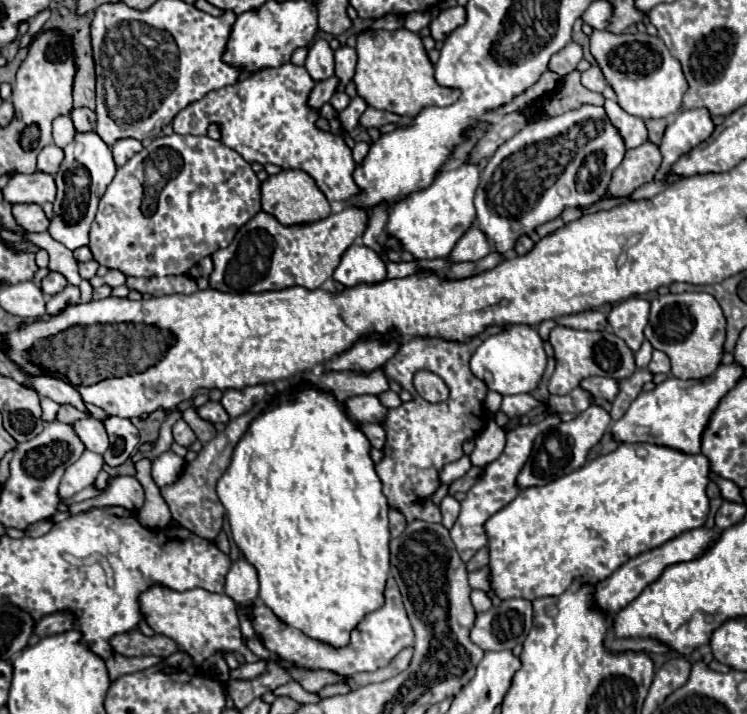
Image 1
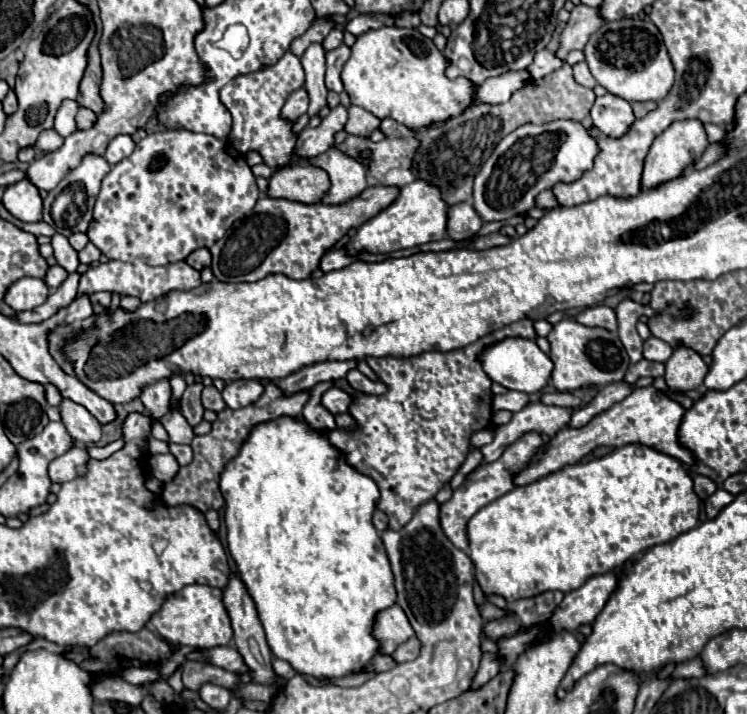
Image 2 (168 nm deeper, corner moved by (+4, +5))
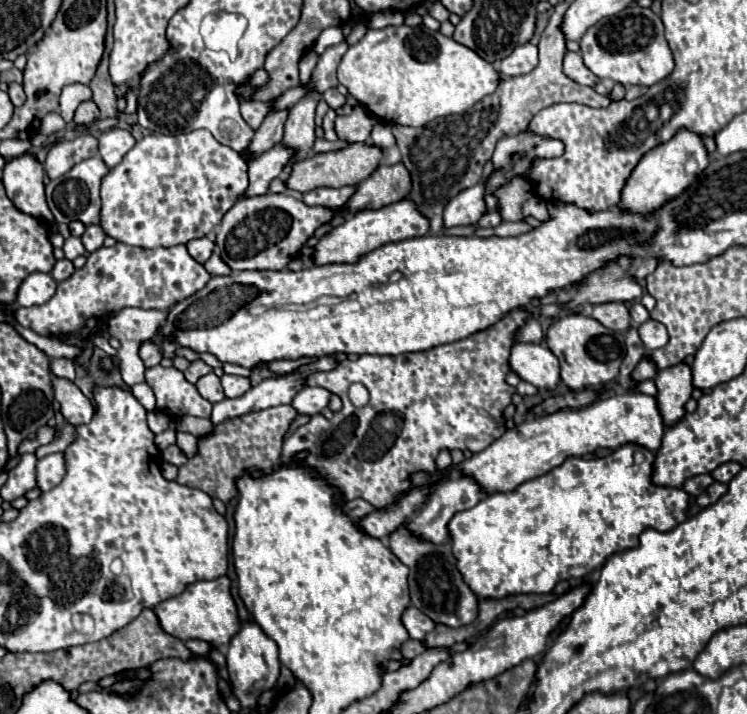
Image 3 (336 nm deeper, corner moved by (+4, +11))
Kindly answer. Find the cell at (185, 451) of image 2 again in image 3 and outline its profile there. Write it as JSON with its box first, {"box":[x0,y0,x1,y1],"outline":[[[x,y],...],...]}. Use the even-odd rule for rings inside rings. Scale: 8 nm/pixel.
{"box":[163,445,189,465],"outline":[[[169,445],[165,451],[163,451],[163,457],[165,457],[165,461],[169,461],[169,463],[173,463],[173,465],[185,465],[189,459],[187,459],[187,455],[177,447],[177,445]]]}

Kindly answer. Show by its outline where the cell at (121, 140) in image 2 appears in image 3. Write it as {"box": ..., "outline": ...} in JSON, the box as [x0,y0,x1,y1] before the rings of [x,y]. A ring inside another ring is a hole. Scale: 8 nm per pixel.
{"box":[99,129,135,167],"outline":[[[109,129],[99,137],[99,155],[107,167],[115,167],[135,145],[135,137],[125,129]]]}

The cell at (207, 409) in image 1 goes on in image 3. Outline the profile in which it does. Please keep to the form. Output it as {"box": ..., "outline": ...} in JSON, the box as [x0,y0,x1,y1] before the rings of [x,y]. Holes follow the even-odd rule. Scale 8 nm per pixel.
{"box":[197,373,225,403],"outline":[[[209,373],[205,377],[201,377],[197,381],[197,391],[201,393],[203,399],[211,401],[211,403],[219,403],[225,399],[225,393],[223,393],[223,387],[221,387],[221,381],[215,373]]]}

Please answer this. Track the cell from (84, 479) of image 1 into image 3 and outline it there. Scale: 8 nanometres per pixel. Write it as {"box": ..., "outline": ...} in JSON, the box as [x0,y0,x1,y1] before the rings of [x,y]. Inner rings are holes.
{"box":[37,453,65,491],"outline":[[[51,453],[37,463],[37,483],[41,491],[49,491],[61,483],[65,477],[65,457],[63,453]]]}

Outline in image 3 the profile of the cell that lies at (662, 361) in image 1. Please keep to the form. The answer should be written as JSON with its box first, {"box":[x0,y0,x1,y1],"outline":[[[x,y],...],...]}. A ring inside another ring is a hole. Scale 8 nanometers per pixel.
{"box":[639,319,669,349],"outline":[[[653,319],[639,325],[639,335],[645,343],[645,349],[659,349],[659,347],[665,347],[667,341],[669,341],[667,329],[661,323],[653,321]]]}

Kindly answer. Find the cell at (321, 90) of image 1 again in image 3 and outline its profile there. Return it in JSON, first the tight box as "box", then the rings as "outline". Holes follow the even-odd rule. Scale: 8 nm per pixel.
{"box":[249,109,289,155],"outline":[[[275,109],[275,111],[269,111],[267,117],[263,119],[261,127],[255,131],[255,137],[249,145],[249,149],[257,155],[261,155],[263,151],[271,149],[275,143],[279,143],[283,139],[283,125],[287,121],[287,115],[289,115],[289,109]]]}

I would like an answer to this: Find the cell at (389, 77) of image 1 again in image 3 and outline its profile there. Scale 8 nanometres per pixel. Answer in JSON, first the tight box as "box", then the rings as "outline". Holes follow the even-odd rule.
{"box":[337,27,499,127],"outline":[[[419,27],[367,29],[365,37],[351,45],[337,71],[339,83],[383,123],[421,127],[437,117],[465,113],[471,105],[491,95],[499,85],[499,73],[475,51]]]}

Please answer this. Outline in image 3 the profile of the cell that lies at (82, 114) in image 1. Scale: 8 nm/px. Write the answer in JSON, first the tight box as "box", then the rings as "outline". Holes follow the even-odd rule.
{"box":[75,101,99,125],"outline":[[[83,101],[75,111],[75,123],[77,125],[91,125],[99,119],[99,109],[93,101]]]}

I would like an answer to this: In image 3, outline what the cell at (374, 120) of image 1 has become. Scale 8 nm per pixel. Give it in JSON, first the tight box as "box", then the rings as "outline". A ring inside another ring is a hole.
{"box":[335,105,377,143],"outline":[[[355,105],[351,115],[339,115],[335,119],[335,131],[339,139],[345,139],[349,143],[365,143],[375,123],[377,123],[377,117],[367,113],[363,105]]]}

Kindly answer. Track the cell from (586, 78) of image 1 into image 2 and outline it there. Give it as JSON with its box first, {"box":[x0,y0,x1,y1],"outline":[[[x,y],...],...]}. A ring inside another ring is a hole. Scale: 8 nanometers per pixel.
{"box":[573,61,597,89],"outline":[[[585,61],[573,65],[573,77],[575,77],[575,81],[577,81],[579,85],[583,85],[583,87],[593,89],[593,87],[597,85],[597,81],[595,81],[595,77],[591,75],[591,71],[589,71],[589,67],[587,67]]]}

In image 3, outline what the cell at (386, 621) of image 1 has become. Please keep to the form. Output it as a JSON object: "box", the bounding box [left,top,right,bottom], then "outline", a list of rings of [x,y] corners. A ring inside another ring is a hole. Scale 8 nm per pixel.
{"box":[401,607,435,639],"outline":[[[407,607],[403,611],[401,621],[403,621],[403,627],[407,629],[411,639],[423,639],[425,633],[433,631],[433,627],[435,627],[435,623],[415,607]]]}

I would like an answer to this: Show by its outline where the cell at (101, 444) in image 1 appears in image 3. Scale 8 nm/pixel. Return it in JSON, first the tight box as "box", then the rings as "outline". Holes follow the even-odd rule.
{"box":[53,377,95,427],"outline":[[[53,377],[53,389],[55,389],[55,399],[61,405],[61,413],[67,423],[71,423],[75,427],[91,423],[95,409],[75,383],[71,383],[67,379]]]}

